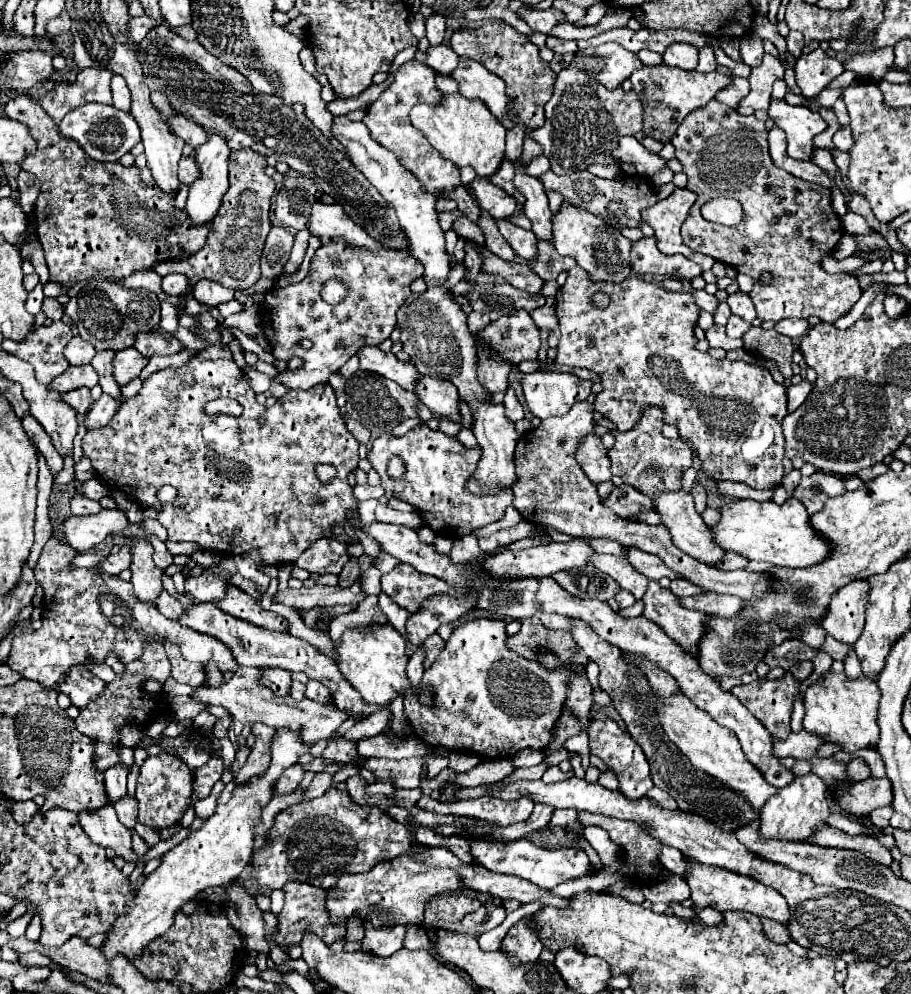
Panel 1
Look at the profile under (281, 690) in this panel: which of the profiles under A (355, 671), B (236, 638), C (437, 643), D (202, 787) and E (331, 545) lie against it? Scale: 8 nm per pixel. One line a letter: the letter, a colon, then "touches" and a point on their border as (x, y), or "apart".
A: apart
B: touches (280, 667)
C: apart
D: apart
E: apart

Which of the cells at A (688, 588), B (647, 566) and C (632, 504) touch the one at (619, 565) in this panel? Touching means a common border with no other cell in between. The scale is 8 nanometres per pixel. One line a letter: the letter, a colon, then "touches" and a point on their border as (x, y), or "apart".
A: apart
B: touches (636, 568)
C: apart

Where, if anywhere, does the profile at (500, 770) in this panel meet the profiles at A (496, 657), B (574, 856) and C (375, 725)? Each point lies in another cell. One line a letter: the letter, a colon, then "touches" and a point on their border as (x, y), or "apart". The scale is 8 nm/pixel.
A: touches (498, 758)
B: apart
C: apart

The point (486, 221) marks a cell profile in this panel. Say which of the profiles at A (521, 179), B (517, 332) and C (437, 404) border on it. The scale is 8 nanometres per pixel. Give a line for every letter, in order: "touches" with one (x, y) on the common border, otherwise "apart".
A: apart
B: apart
C: apart

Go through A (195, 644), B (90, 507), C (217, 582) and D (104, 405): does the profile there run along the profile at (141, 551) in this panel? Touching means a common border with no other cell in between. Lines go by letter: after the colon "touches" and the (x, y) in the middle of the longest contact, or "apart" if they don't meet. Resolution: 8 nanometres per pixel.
A: touches (146, 602)
B: apart
C: apart
D: apart

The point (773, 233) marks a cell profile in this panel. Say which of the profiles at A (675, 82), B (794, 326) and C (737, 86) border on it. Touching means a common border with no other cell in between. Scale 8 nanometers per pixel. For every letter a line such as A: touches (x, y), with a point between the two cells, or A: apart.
A: touches (687, 115)
B: touches (791, 317)
C: touches (724, 103)

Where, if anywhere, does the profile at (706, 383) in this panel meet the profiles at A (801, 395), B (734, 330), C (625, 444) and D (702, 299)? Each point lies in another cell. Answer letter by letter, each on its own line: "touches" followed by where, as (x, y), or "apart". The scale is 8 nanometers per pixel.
A: touches (787, 401)
B: apart
C: touches (640, 416)
D: touches (695, 302)

